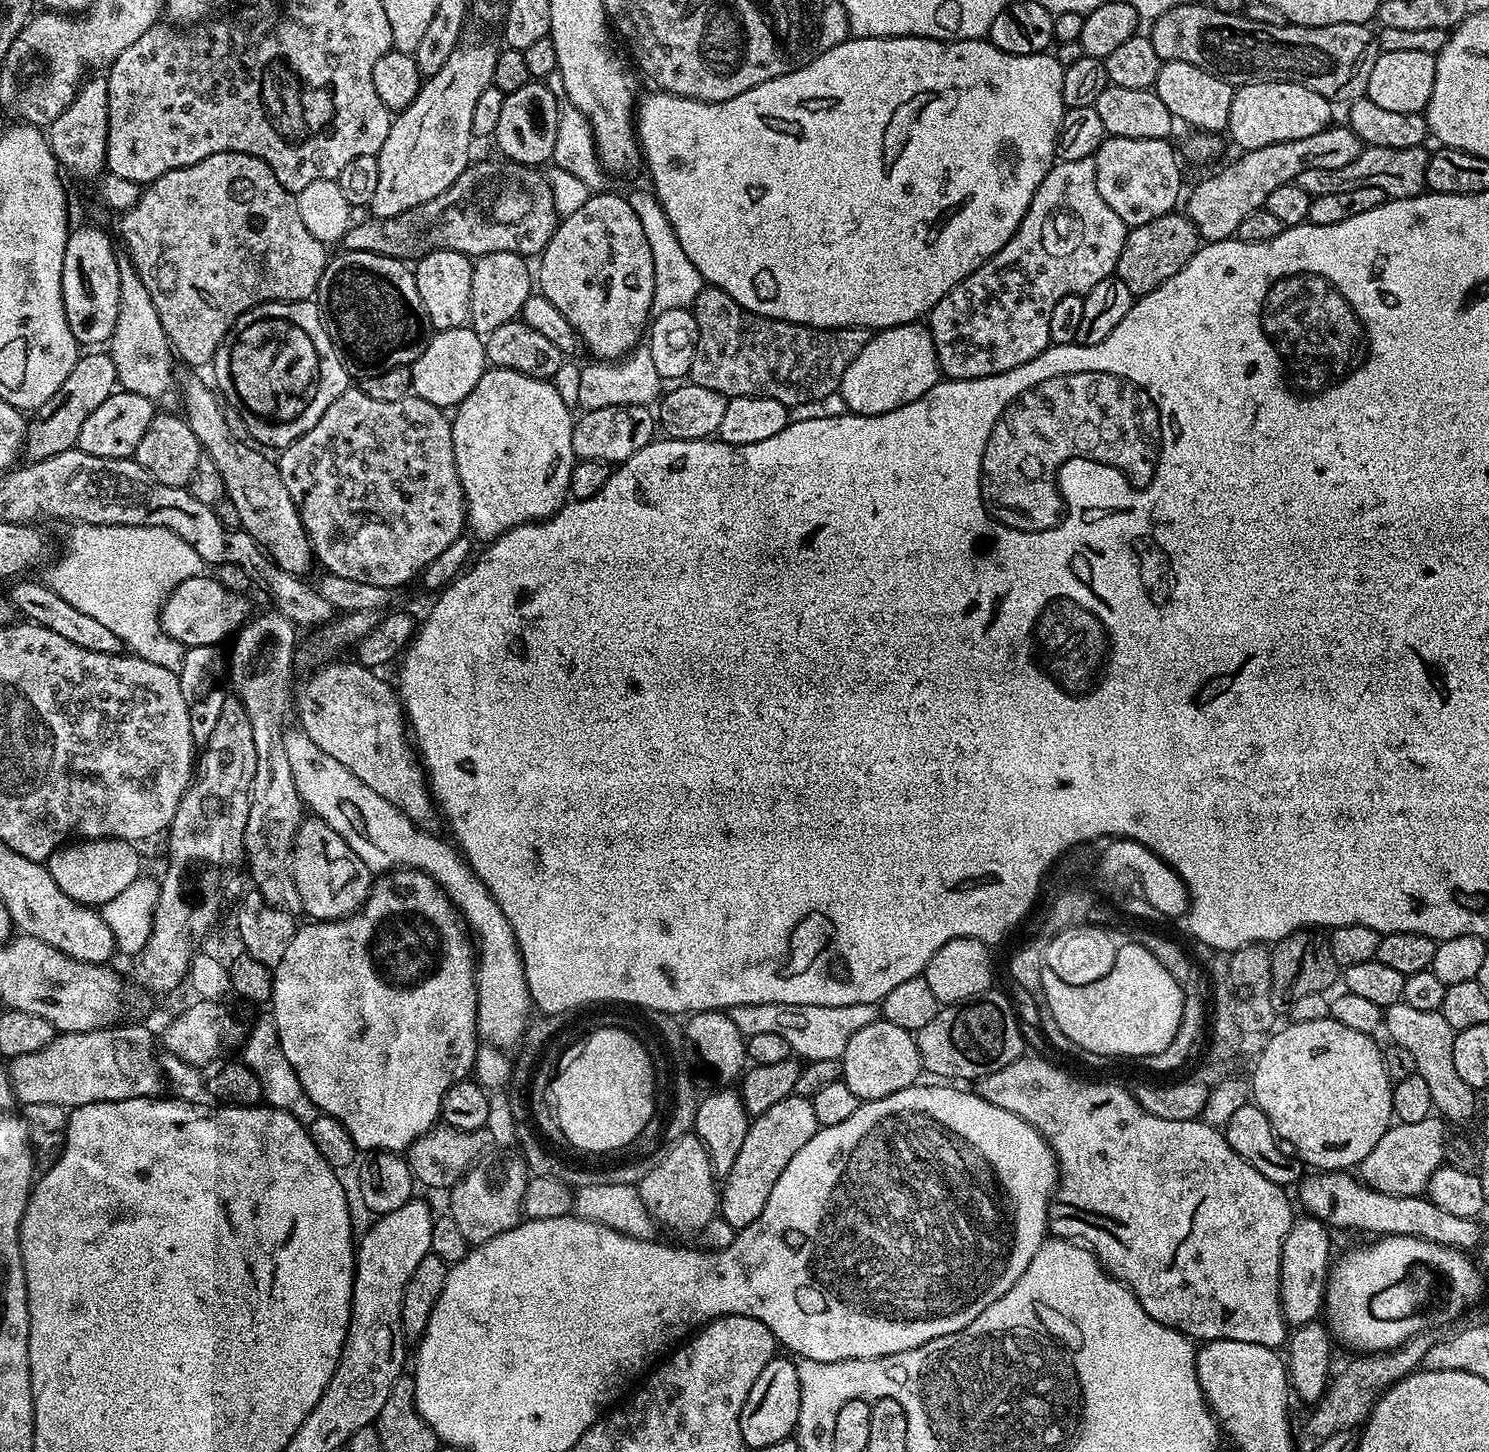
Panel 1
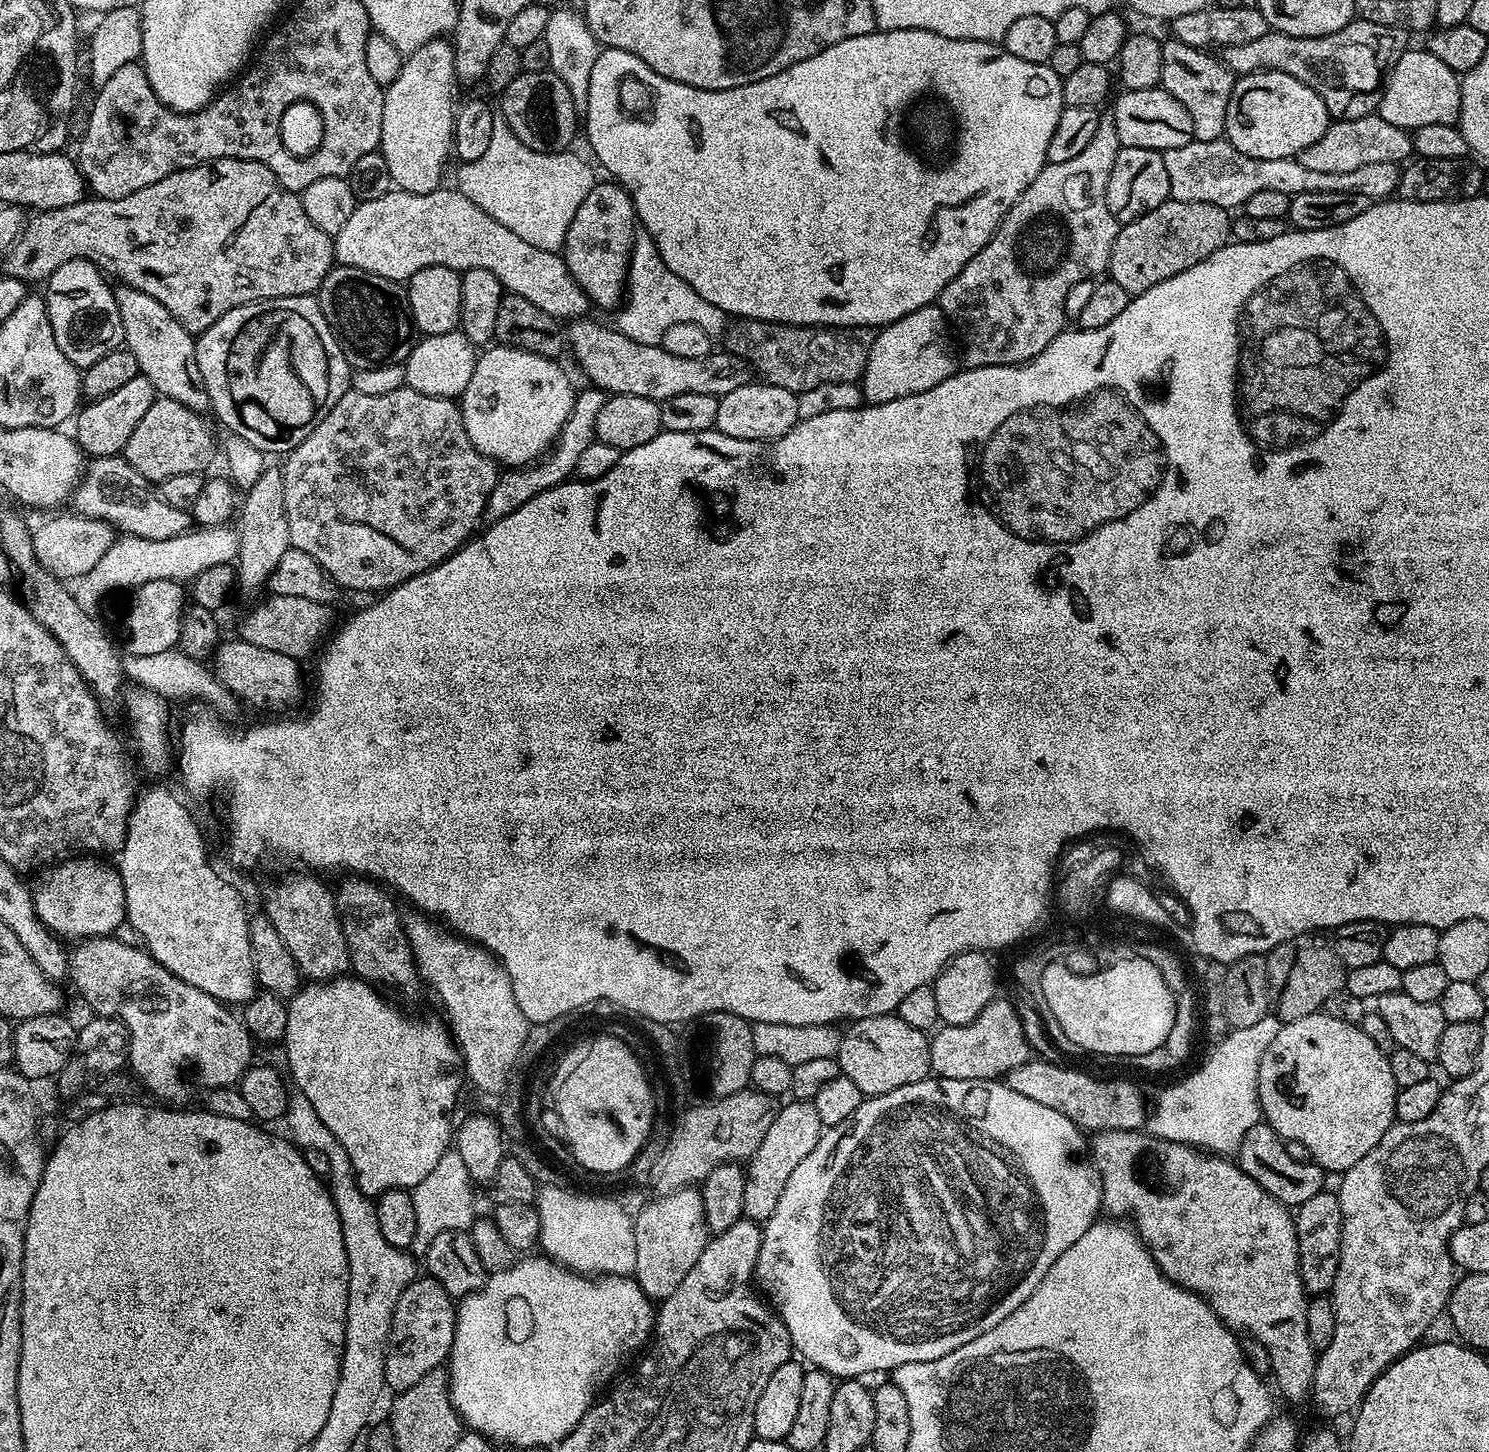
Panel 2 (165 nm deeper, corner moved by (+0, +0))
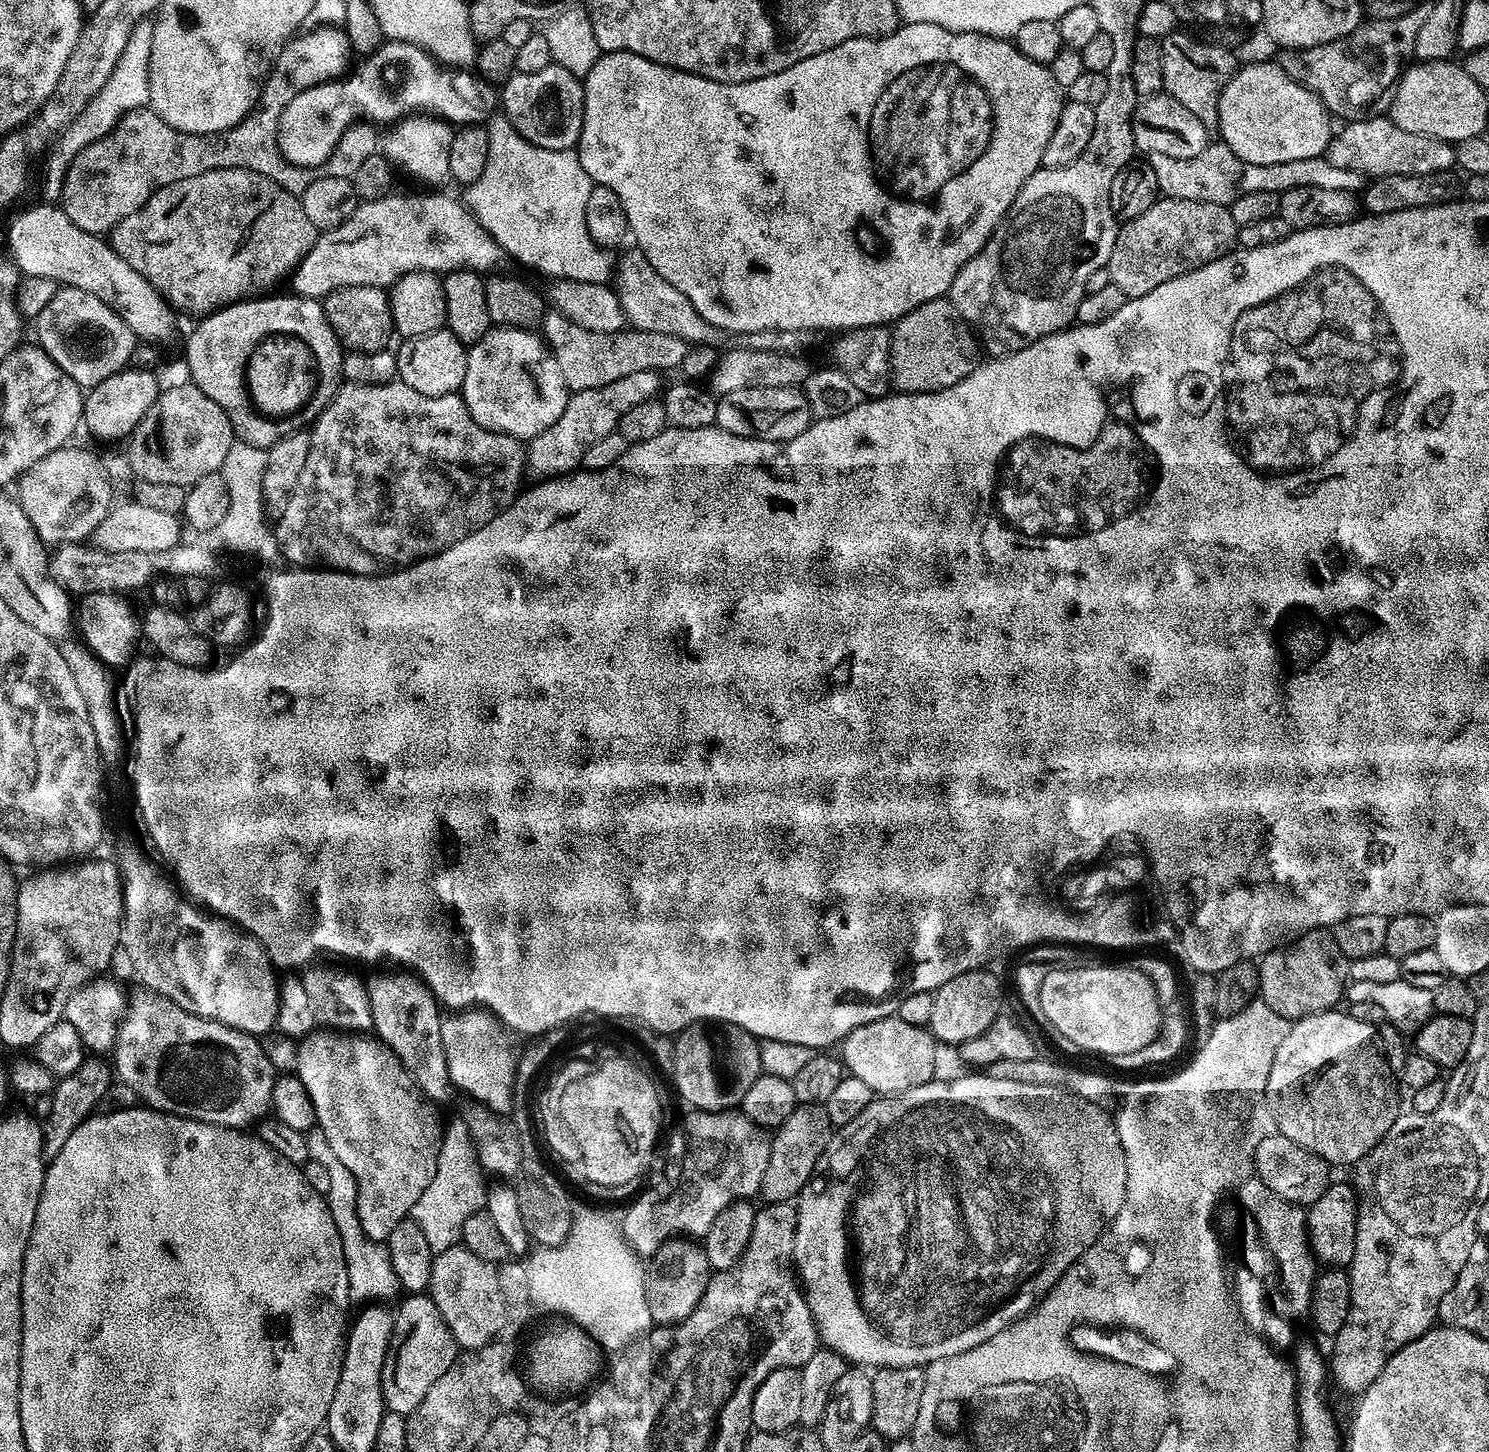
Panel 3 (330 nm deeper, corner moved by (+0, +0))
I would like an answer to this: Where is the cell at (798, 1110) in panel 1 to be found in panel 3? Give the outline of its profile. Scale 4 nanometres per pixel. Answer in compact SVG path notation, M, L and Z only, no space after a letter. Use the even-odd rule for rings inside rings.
M797 1104L795 1110L790 1114L790 1118L786 1118L786 1122L782 1122L782 1126L775 1129L774 1135L771 1137L770 1163L766 1165L766 1174L760 1183L759 1195L761 1197L765 1196L763 1199L770 1204L787 1204L795 1201L801 1190L812 1179L818 1158L824 1153L826 1146L832 1140L833 1131L834 1125L830 1122L824 1105Z

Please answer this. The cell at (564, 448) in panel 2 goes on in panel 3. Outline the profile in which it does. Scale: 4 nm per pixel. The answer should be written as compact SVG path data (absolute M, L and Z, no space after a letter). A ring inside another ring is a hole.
M640 370L637 373L626 374L608 386L595 387L594 390L582 390L569 395L566 409L559 415L553 426L547 427L529 441L526 448L526 464L529 471L537 477L552 479L553 476L568 475L581 465L582 455L589 446L606 434L614 432L619 427L623 414L641 402L655 399L662 388L661 373L650 370Z

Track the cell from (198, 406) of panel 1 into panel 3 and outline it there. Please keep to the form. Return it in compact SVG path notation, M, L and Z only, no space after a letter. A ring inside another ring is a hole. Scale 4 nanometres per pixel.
M39 202L33 208L20 212L8 224L8 252L11 263L20 269L25 277L53 280L53 285L81 288L86 294L94 294L98 302L106 302L120 314L138 338L168 336L176 324L177 313L157 288L122 254L112 249L103 235L78 230L64 209L52 202Z

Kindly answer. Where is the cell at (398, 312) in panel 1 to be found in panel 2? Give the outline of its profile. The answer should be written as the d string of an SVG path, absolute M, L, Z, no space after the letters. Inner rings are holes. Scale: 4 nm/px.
M342 264L328 271L318 299L349 369L403 364L408 359L418 333L408 309L408 293L397 281Z

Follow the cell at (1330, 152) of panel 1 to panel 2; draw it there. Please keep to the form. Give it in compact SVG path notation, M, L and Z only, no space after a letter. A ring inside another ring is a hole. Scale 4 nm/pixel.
M1373 114L1329 123L1326 134L1322 134L1314 146L1306 146L1298 159L1306 170L1318 170L1318 174L1346 174L1346 170L1358 170L1358 166L1370 166L1370 162L1399 165L1407 161L1413 152L1412 137L1405 129L1390 126L1390 122L1383 120L1379 114Z

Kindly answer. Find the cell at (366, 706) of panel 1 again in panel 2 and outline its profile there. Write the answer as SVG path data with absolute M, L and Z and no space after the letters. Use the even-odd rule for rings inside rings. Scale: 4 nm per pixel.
M239 638L227 640L216 645L210 668L220 684L234 693L237 700L256 708L280 708L283 704L296 704L303 698L304 680L296 665L299 664L297 657L262 650L262 646L254 646Z

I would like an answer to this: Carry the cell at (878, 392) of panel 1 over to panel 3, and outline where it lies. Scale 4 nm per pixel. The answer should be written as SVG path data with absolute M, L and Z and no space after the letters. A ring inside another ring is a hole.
M947 298L926 302L895 321L891 340L891 383L897 393L946 390L982 363L982 345L976 333Z

